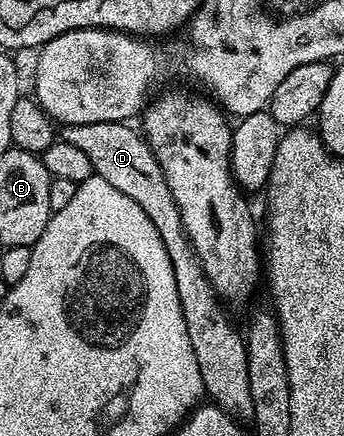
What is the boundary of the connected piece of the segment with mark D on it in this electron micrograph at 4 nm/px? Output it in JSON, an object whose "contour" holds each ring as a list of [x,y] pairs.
{"contour":[[[128,122],[74,124],[63,127],[62,140],[66,144],[74,144],[74,148],[78,148],[90,159],[92,173],[95,177],[106,180],[106,184],[118,188],[118,192],[126,192],[126,196],[133,201],[136,208],[146,212],[146,216],[150,216],[150,224],[154,224],[154,228],[158,228],[158,236],[162,236],[166,256],[170,256],[170,264],[174,268],[174,284],[178,284],[178,304],[182,304],[182,320],[186,320],[186,336],[190,336],[190,348],[194,348],[194,360],[198,360],[198,372],[202,372],[204,394],[207,397],[212,397],[209,398],[211,405],[222,408],[231,418],[251,419],[250,372],[244,347],[244,334],[241,331],[236,331],[235,324],[228,319],[228,314],[224,311],[225,303],[210,284],[210,280],[186,236],[186,228],[182,224],[182,216],[178,212],[178,204],[174,200],[174,192],[170,192],[170,184],[166,184],[166,176],[150,148],[150,144],[144,139],[143,133],[137,127],[135,130]]]}

